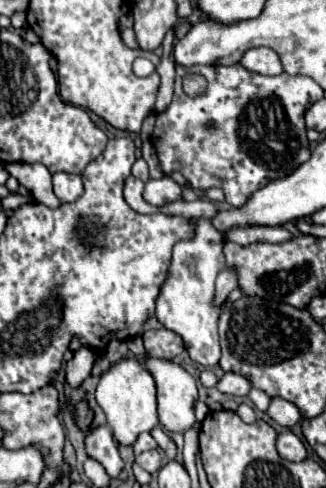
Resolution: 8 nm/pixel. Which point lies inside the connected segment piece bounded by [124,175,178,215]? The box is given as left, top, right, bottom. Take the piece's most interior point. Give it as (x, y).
(133, 189)

